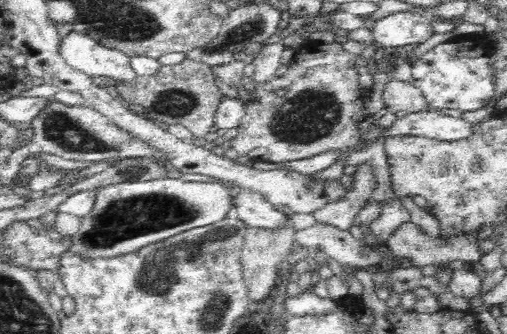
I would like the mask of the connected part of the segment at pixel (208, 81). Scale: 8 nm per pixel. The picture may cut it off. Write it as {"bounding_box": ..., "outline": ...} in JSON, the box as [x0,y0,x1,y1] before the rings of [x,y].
{"bounding_box":[116,58,224,138],"outline":[[[185,58],[175,65],[162,65],[156,76],[136,76],[134,86],[116,84],[116,90],[126,104],[140,104],[145,117],[161,126],[183,124],[196,138],[204,138],[213,126],[216,111],[224,94],[216,84],[213,68],[206,63]]]}

